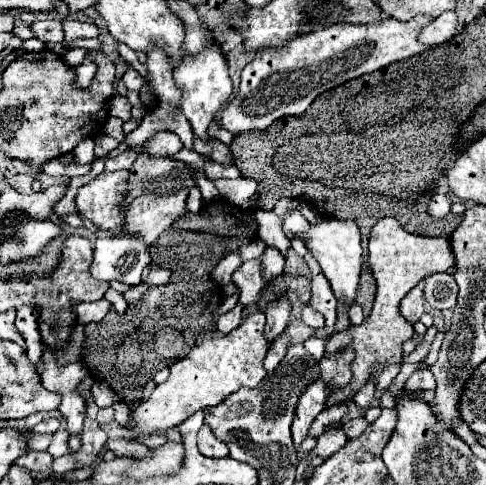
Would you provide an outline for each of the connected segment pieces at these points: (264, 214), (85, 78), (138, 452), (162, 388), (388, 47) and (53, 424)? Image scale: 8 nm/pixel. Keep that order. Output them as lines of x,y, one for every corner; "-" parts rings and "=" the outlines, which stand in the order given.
256,210
258,237
266,244
274,246
285,256
291,247
291,241
282,230
282,219
273,211
=
82,62
78,68
76,68
76,74
78,74
78,80
76,80
76,86
90,86
90,80
94,78
94,62
=
108,440
108,450
112,450
116,456
142,456
148,448
140,446
136,440
=
254,308
242,318
242,324
234,332
204,338
202,344
194,346
186,358
172,364
170,378
164,384
158,384
150,398
142,400
140,406
132,412
132,418
136,422
134,438
174,428
188,416
192,416
196,410
218,406
238,388
258,386
266,376
262,362
270,350
270,340
264,340
264,324
264,312
=
414,16
408,22
398,22
394,18
388,18
380,24
330,24
330,26
320,26
316,32
300,36
298,40
290,40
290,44
282,50
280,48
260,50
260,52
256,52
256,58
250,64
244,66
238,94
222,110
220,124
222,124
222,128
240,134
240,132
246,132
246,130
264,130
274,120
278,120
282,116
298,116
324,90
330,90
330,88
334,88
338,84
344,84
352,78
360,78
362,74
376,72
376,70
386,68
394,62
406,60
410,56
416,56
416,54
422,54
422,52
434,48
434,46
422,44
418,40
418,34
430,22
432,22
430,16
=
46,418
40,424
36,424
32,428
32,432
36,432
36,434
54,434
58,428
60,428
60,420
58,418

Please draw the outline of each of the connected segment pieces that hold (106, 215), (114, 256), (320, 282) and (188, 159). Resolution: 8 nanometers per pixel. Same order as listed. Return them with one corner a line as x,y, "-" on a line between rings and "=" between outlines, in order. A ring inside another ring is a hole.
128,170
102,172
76,194
78,212
94,222
100,230
124,232
126,218
122,212
128,196
=
116,236
116,238
98,238
94,244
94,260
90,266
90,272
94,278
98,280
120,280
124,284
138,284
142,282
142,270
146,266
152,264
152,256
150,256
150,246
142,244
142,238
138,236
=
314,264
314,268
310,266
310,272
312,272
312,278
310,278
310,286
312,286
312,298
310,298
310,306
318,312
324,314
326,318
326,330
330,334
330,330
334,330
334,322
336,322
336,296
332,294
332,288
326,280
326,276
322,274
320,266
-
314,268
318,268
314,272
=
182,148
182,150
180,150
180,152
175,154
174,156
171,156
171,158
183,161
188,164
194,164
195,166
197,166
200,169
202,174
204,174
205,161
203,159
202,155
198,154
194,150
188,150
187,148

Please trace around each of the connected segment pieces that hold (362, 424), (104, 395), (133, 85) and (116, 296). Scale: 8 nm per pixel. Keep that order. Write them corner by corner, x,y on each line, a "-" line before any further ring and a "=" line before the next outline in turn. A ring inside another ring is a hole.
354,418
354,420
348,420
342,424
342,430
348,438
358,438
366,428
368,428
368,420
366,418
=
105,381
95,382
94,386
92,386
92,392
94,392
96,404
98,404
100,408
112,406
112,402
114,402
114,390
112,390
=
128,68
126,74
122,76
122,82
126,84
128,90
134,90
134,92
140,92
140,88
144,86
144,76
140,76
134,68
=
109,289
105,293
104,298
107,299
109,302
111,302
113,307
120,314
123,314
128,308
128,304
124,300
122,294
113,289

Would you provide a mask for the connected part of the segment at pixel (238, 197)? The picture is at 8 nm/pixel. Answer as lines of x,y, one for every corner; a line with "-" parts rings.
238,178
238,180
214,180
214,186
230,204
240,206
246,198
256,194
256,180
252,178

